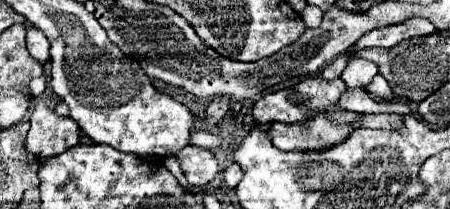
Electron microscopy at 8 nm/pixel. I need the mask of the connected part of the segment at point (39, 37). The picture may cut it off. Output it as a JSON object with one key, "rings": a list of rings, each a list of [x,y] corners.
{"rings":[[[30,26],[26,30],[26,46],[28,46],[28,52],[38,60],[38,62],[46,62],[50,58],[48,54],[48,38],[42,34],[42,32],[36,32],[34,26]]]}

